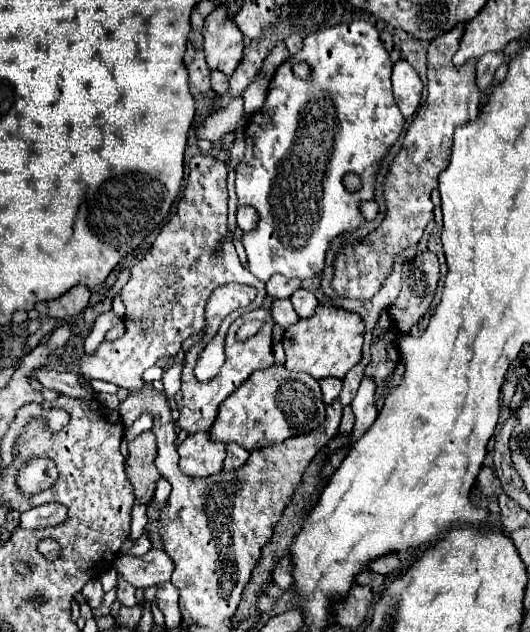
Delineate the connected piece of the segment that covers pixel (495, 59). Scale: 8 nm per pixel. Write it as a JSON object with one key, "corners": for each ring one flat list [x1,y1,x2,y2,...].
{"corners":[[486,53,478,57,476,65,476,83,482,93,488,93,494,83,494,71,504,63,504,53]]}

